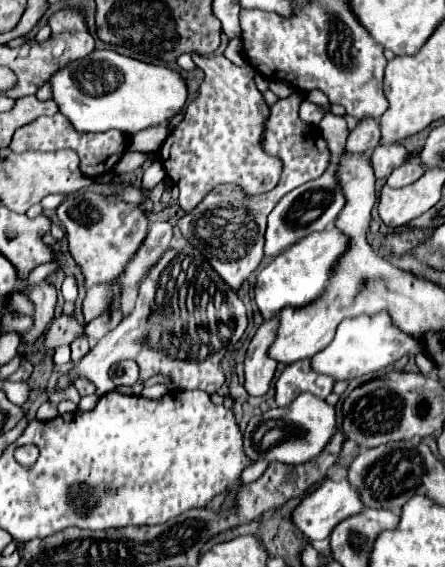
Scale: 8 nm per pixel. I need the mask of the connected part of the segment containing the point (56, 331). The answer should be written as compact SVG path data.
M60 316L60 318L54 320L44 346L54 350L54 348L58 348L62 344L70 344L74 338L80 338L82 334L84 334L82 324L78 324L78 321L74 320L72 316Z

